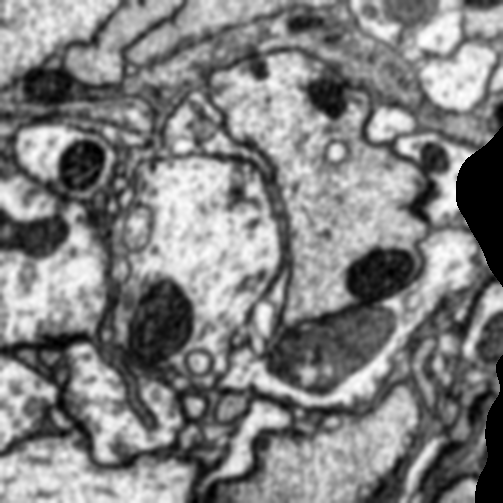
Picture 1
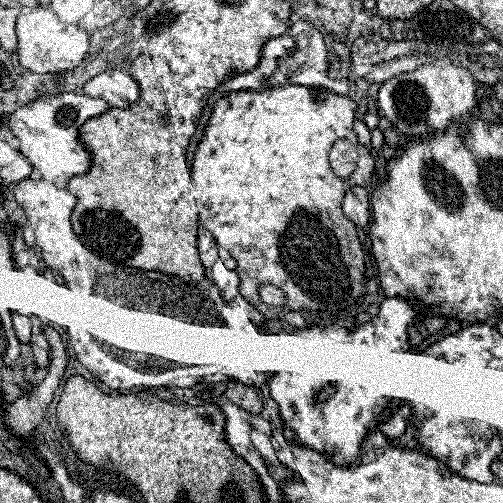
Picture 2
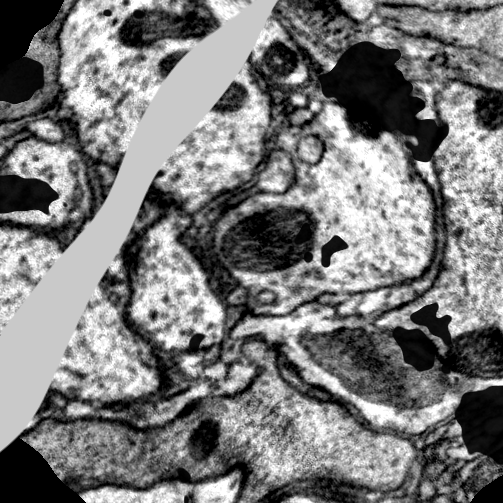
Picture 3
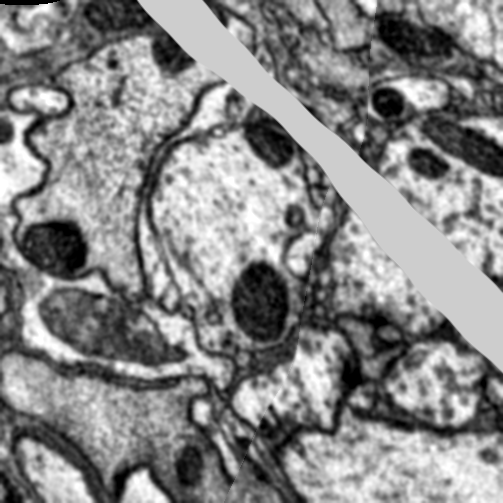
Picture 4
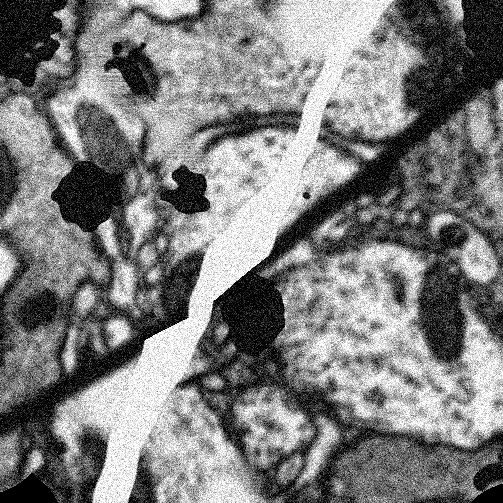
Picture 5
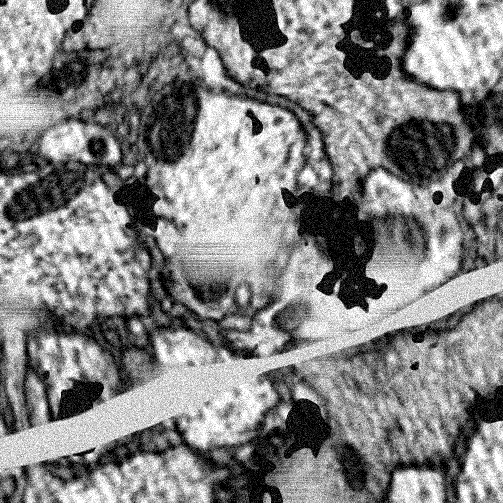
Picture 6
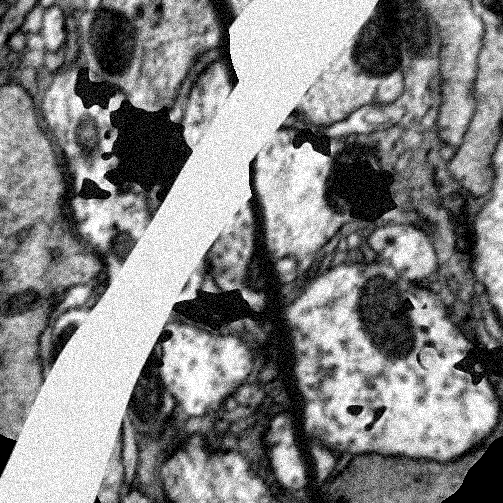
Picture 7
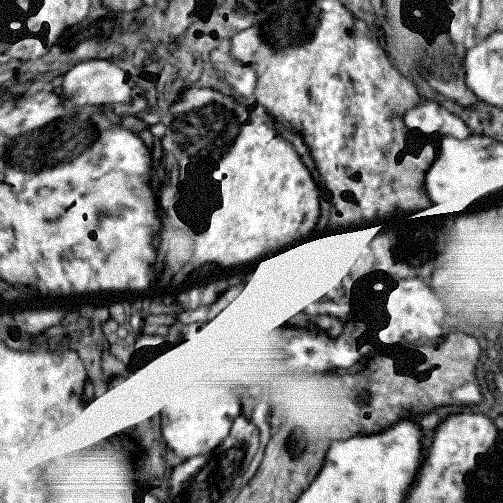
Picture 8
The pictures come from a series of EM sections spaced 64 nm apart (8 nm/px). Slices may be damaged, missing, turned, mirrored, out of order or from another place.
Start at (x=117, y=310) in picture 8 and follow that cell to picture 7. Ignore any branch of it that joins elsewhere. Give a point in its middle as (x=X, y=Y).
(x=251, y=396)

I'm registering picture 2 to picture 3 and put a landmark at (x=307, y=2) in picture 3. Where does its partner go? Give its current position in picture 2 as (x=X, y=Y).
(x=427, y=27)

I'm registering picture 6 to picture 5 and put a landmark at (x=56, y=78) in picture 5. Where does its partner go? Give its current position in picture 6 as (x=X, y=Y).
(x=478, y=222)

